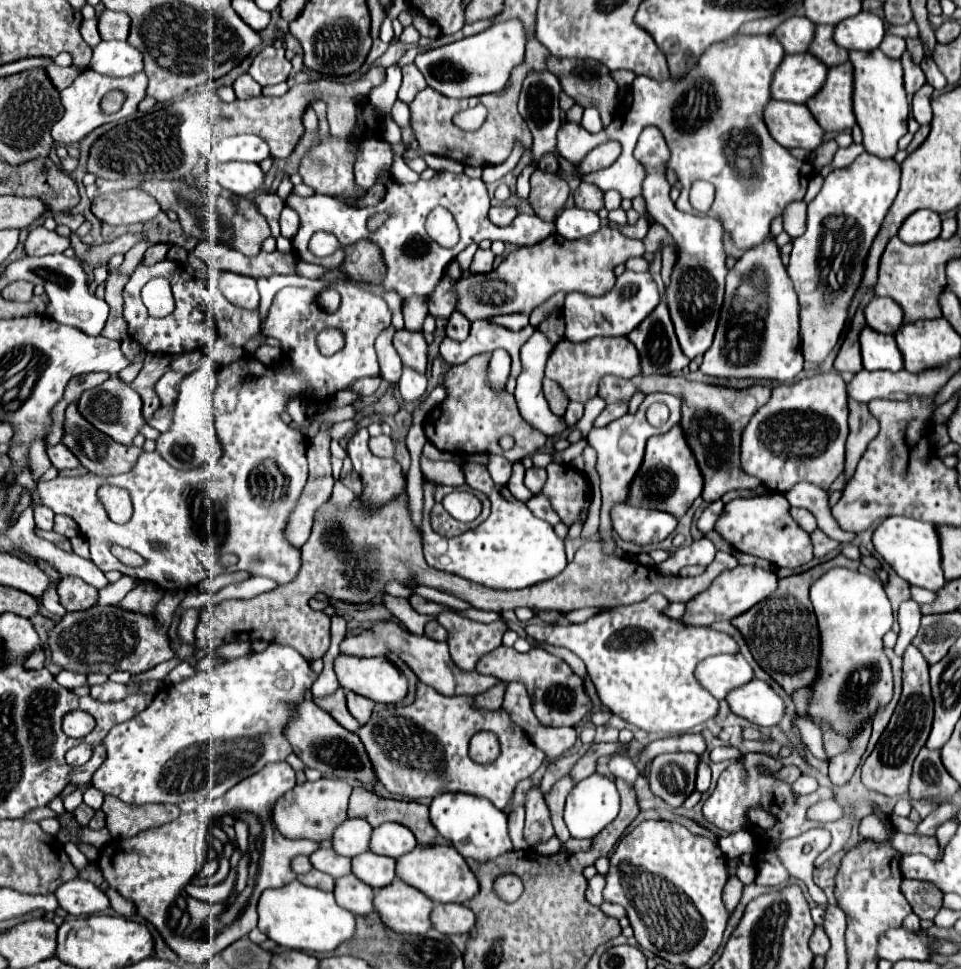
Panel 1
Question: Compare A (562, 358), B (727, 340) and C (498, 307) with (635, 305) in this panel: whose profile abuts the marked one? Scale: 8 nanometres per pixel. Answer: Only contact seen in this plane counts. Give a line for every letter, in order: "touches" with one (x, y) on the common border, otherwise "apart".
A: touches (593, 337)
B: apart
C: touches (591, 294)

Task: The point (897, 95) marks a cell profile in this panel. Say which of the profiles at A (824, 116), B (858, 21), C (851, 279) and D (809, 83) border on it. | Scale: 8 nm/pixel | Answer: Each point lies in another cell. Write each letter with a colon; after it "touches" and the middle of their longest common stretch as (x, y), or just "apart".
A: touches (853, 91)
B: touches (864, 50)
C: touches (878, 156)
D: apart

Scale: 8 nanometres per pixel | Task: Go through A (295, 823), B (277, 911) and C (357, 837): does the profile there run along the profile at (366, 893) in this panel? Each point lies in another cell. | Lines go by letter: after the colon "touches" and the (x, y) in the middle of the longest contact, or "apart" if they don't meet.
A: apart
B: touches (343, 906)
C: apart

